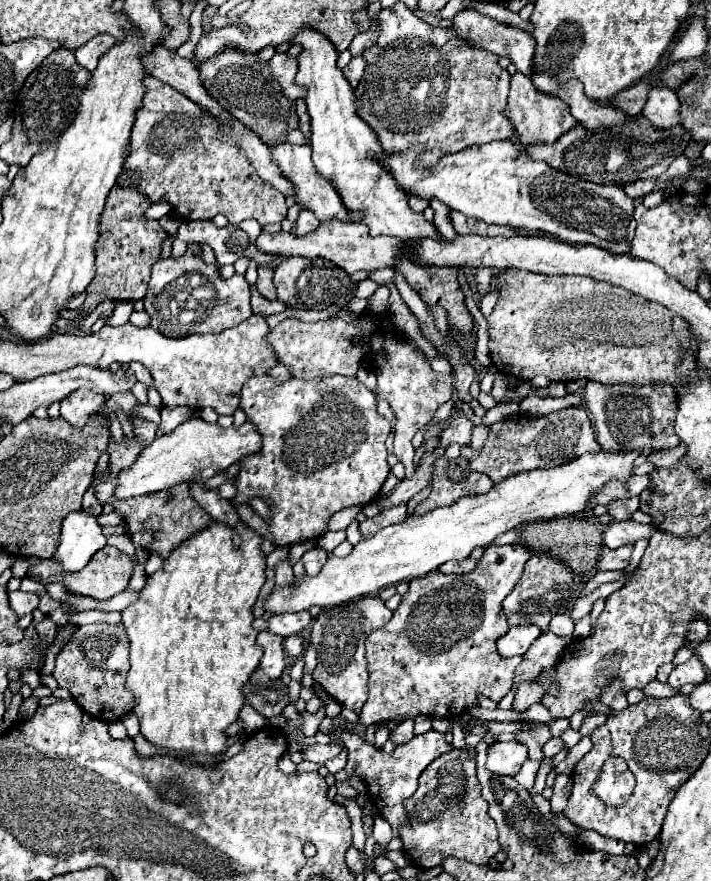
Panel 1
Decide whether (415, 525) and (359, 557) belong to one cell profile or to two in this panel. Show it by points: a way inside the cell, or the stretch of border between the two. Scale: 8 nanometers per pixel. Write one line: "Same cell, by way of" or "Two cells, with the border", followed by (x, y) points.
Same cell, by way of (411, 551)

